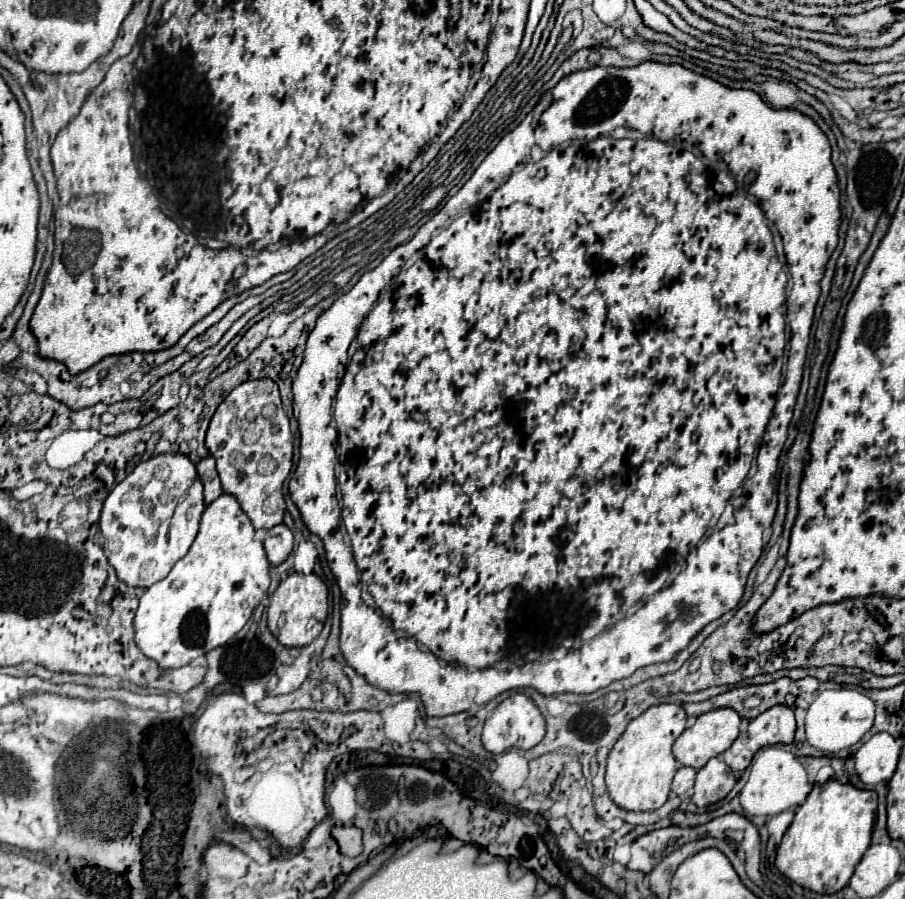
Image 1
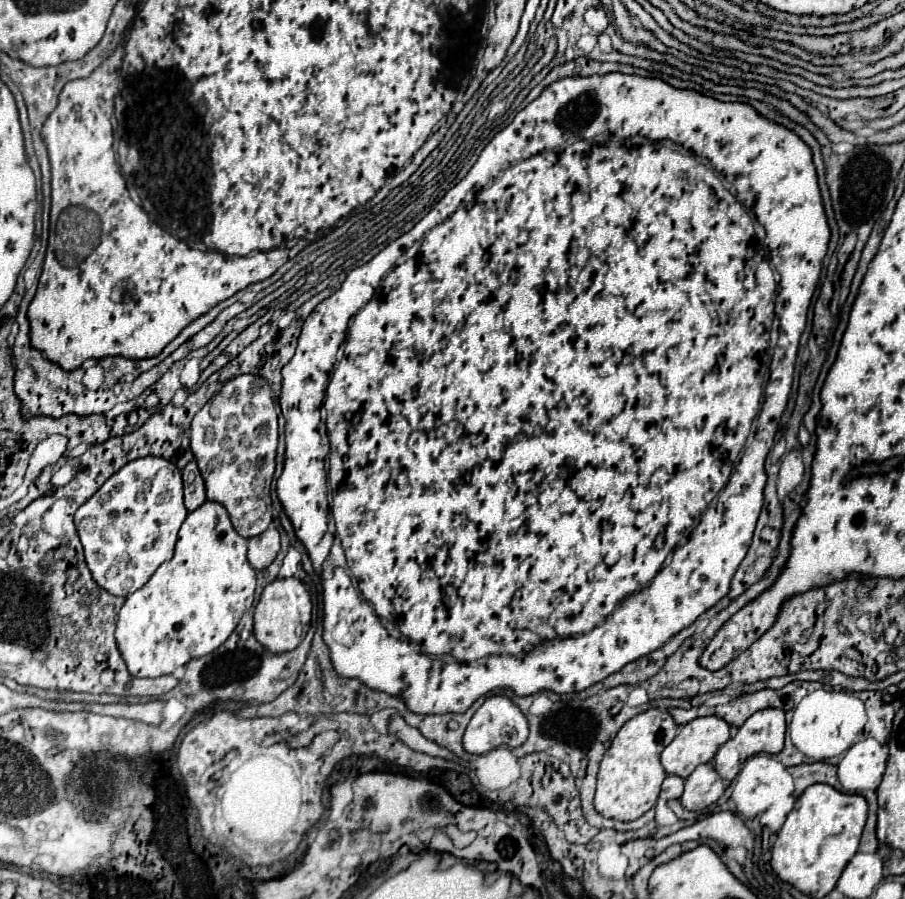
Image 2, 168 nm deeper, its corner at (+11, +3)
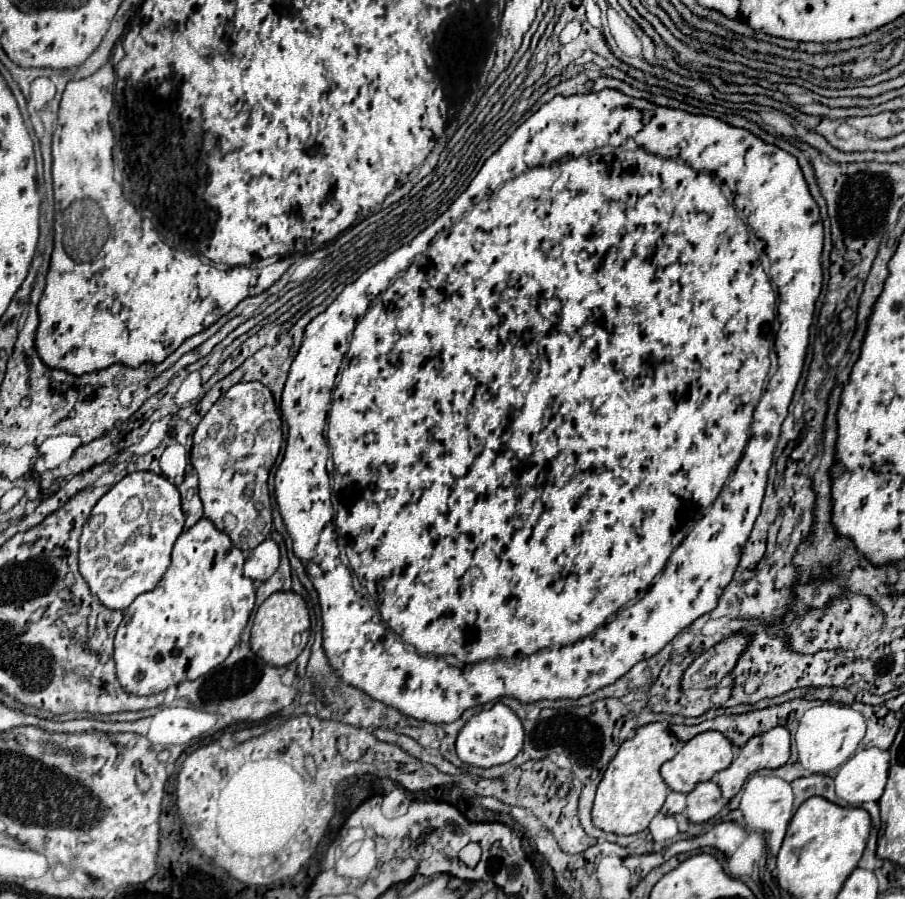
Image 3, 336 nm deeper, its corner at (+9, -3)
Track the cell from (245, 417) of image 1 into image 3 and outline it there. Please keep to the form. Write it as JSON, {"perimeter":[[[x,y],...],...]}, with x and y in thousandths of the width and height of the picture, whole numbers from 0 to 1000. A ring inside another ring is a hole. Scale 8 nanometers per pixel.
{"perimeter":[[[276,424],[254,430],[223,464],[214,482],[210,515],[221,533],[225,575],[267,613],[287,606],[301,586],[296,528],[309,504],[309,475],[312,466],[298,433]]]}

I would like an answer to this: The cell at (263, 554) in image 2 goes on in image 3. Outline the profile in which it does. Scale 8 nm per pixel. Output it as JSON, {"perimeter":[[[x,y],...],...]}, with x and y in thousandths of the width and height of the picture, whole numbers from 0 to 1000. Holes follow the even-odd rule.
{"perimeter":[[[296,600],[276,613],[270,626],[270,642],[290,648],[303,640],[303,635],[307,633],[307,626],[309,626],[307,606],[301,600]]]}

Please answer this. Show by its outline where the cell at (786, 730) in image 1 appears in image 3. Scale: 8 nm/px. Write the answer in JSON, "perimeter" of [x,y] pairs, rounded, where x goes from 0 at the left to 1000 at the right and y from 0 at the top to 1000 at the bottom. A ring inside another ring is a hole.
{"perimeter":[[[855,809],[844,818],[831,820],[820,833],[811,849],[791,860],[789,869],[793,871],[798,884],[809,889],[822,873],[822,869],[840,855],[860,855],[873,844],[873,815],[869,809]]]}

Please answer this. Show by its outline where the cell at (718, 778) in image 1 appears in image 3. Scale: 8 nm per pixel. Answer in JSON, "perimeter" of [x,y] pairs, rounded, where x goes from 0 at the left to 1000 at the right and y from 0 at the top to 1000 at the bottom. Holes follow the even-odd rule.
{"perimeter":[[[789,869],[773,871],[765,882],[760,882],[758,909],[765,915],[778,915],[793,907],[804,891],[798,887],[796,875]]]}

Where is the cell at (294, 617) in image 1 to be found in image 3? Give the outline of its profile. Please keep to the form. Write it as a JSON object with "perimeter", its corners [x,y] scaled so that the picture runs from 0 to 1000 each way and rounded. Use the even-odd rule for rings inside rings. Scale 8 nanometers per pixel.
{"perimeter":[[[307,657],[301,660],[287,675],[285,682],[281,686],[281,695],[278,695],[278,711],[276,711],[276,720],[278,724],[290,731],[296,740],[301,742],[314,742],[318,737],[323,737],[338,719],[341,711],[343,684],[338,677],[338,671],[331,662],[327,662],[325,657]],[[333,706],[333,715],[329,720],[325,717],[325,709]]]}

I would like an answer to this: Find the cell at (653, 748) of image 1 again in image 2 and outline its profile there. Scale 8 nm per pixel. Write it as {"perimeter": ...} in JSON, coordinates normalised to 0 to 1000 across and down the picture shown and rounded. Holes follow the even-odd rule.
{"perimeter":[[[725,786],[705,793],[685,809],[674,833],[663,846],[656,889],[656,898],[663,907],[685,913],[701,913],[723,898],[729,882],[729,873],[736,867],[736,858],[729,849],[729,838],[747,820],[747,813],[749,806],[745,804],[743,795]]]}

